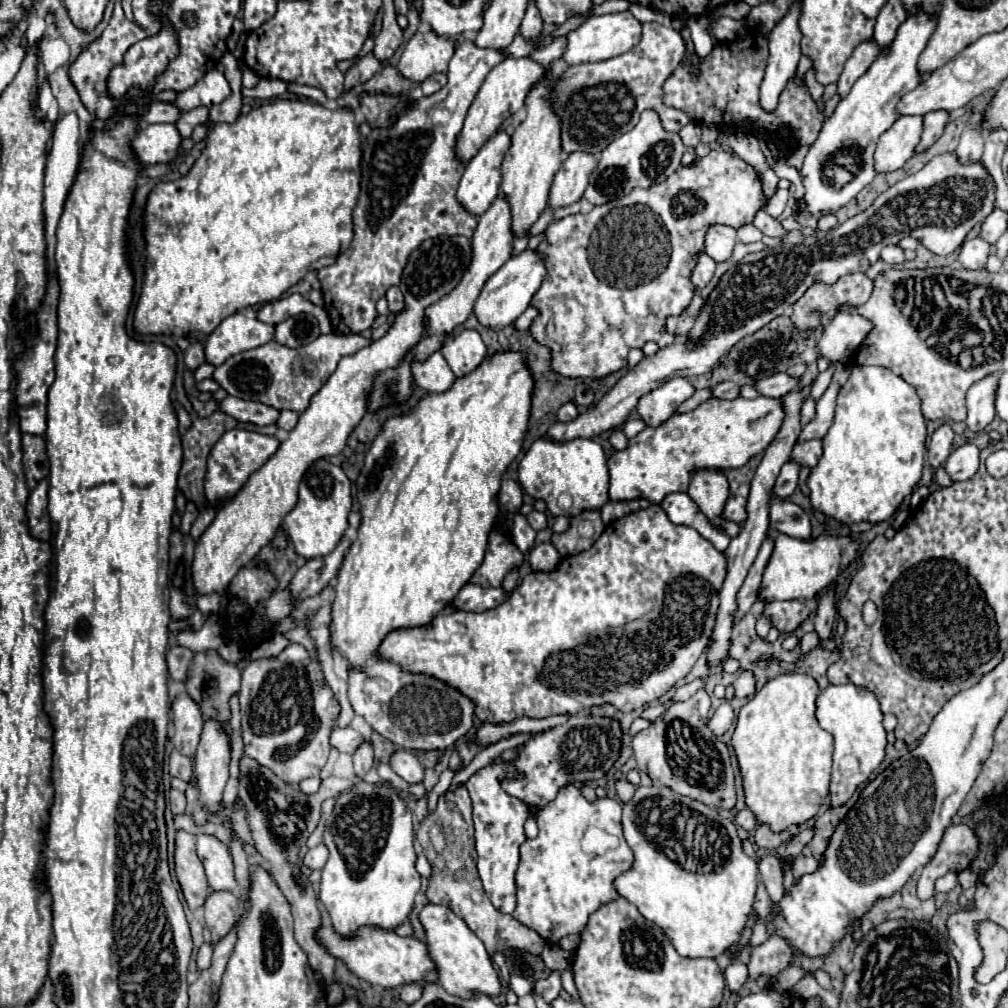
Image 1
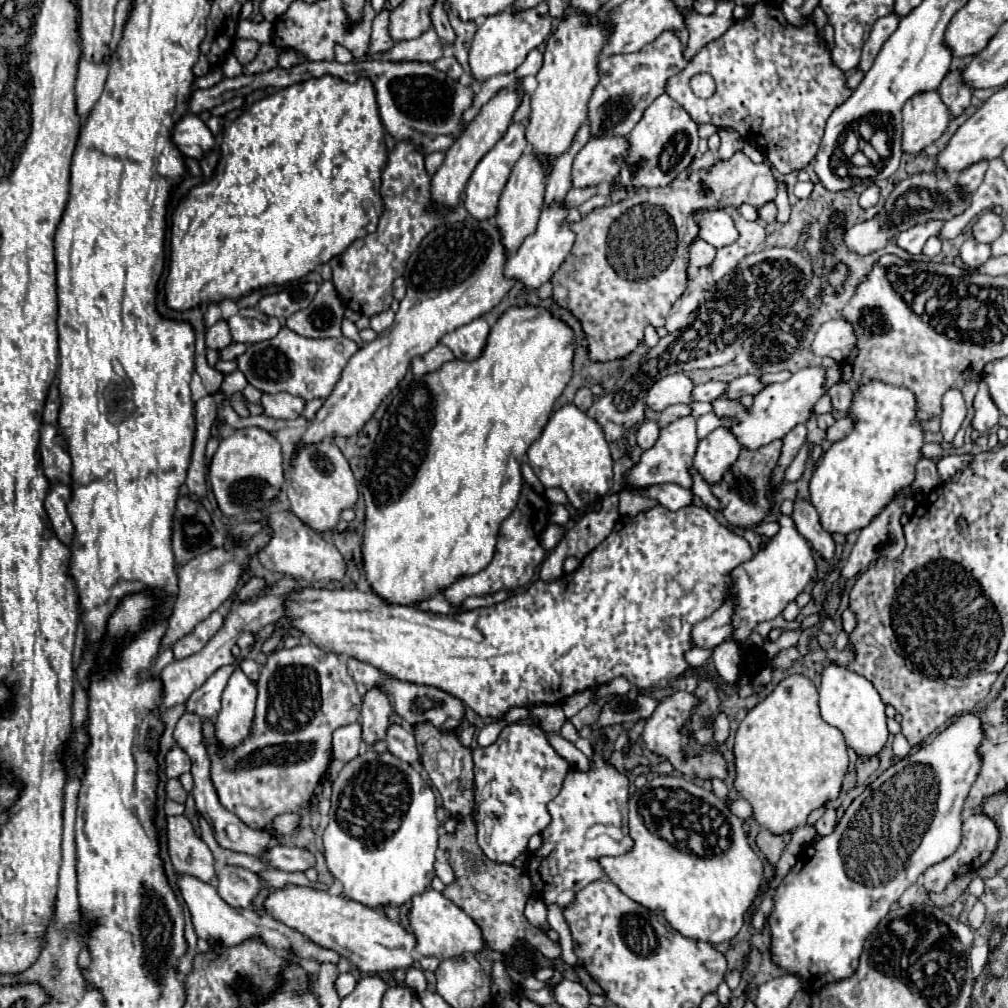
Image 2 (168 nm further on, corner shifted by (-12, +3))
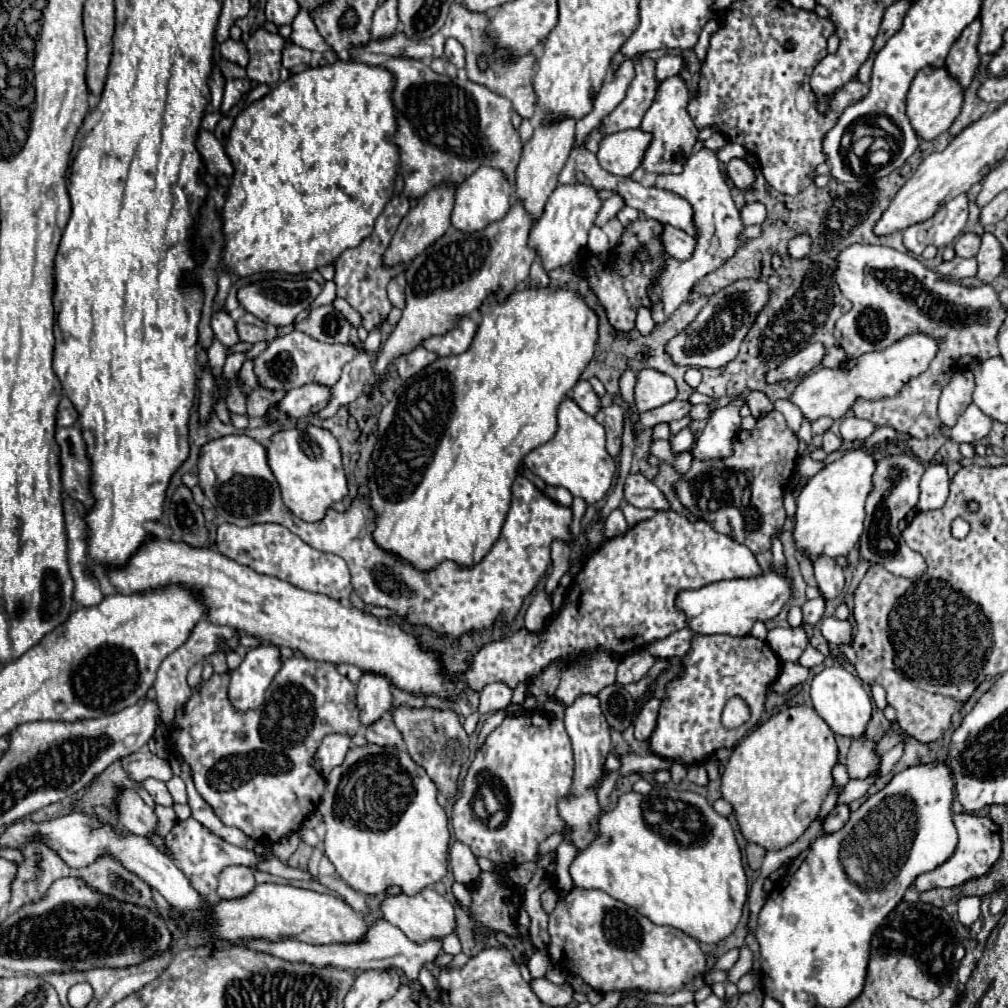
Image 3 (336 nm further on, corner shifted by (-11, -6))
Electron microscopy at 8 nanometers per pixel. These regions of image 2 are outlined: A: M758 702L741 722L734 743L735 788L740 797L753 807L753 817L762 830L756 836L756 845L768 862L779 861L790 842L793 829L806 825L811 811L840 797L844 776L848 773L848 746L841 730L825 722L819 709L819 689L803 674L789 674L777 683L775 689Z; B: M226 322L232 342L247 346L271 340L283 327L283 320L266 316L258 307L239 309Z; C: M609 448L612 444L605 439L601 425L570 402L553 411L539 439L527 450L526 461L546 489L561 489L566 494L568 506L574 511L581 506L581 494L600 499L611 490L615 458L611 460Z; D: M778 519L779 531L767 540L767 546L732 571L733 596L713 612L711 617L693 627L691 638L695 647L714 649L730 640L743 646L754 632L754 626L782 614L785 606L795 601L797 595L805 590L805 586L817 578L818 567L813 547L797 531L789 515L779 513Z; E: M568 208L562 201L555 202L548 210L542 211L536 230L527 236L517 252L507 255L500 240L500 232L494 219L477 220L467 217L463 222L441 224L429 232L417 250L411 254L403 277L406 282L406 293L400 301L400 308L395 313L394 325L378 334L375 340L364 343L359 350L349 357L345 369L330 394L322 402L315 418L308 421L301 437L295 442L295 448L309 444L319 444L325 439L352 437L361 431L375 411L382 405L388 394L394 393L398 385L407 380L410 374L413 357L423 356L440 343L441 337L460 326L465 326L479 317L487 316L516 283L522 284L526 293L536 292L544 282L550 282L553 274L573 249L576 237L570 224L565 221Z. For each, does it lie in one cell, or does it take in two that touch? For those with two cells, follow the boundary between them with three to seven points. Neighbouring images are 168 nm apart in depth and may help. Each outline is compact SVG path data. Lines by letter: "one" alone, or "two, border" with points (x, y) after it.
A: two, border (762, 827), (766, 827), (772, 833), (787, 831), (791, 833)
B: one
C: one
D: two, border (733, 596), (736, 604), (731, 618), (733, 626), (731, 639)
E: two, border (508, 255), (504, 263), (503, 274), (516, 282)

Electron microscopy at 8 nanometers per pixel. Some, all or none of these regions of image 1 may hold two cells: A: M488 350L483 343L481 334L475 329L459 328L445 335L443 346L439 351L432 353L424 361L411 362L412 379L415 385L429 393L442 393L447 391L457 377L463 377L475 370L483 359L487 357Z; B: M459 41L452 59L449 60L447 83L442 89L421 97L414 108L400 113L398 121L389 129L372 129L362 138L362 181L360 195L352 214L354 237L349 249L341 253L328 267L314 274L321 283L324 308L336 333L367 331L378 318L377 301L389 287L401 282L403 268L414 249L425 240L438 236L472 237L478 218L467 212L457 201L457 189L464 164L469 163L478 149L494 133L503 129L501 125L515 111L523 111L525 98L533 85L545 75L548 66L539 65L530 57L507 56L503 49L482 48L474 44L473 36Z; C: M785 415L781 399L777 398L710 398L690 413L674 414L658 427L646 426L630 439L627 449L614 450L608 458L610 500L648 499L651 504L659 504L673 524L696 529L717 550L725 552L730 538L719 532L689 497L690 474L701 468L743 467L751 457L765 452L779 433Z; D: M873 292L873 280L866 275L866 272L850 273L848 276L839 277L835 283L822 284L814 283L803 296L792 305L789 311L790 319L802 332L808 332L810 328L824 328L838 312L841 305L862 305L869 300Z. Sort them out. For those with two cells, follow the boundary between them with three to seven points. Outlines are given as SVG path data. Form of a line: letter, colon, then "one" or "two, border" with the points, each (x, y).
A: two, border (440, 351), (447, 364), (455, 377)
B: two, border (508, 57), (499, 62), (486, 75), (466, 111), (454, 145), (454, 153), (463, 164)
C: two, border (687, 492), (670, 492), (660, 504)
D: one

